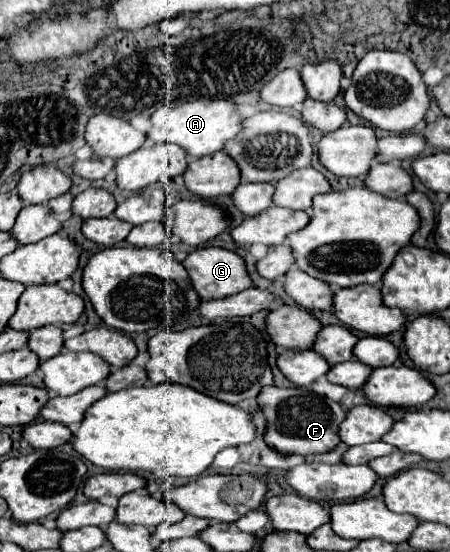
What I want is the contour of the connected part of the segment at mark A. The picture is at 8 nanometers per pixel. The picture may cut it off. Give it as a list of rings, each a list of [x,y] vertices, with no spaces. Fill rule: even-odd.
[[[198,99],[198,101],[182,101],[182,105],[164,105],[158,109],[152,117],[152,127],[146,133],[148,143],[174,143],[182,149],[186,149],[188,157],[198,159],[216,151],[222,151],[224,141],[238,135],[238,129],[242,129],[242,117],[234,113],[234,107],[230,101],[224,99]]]

